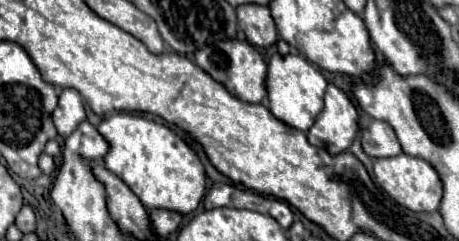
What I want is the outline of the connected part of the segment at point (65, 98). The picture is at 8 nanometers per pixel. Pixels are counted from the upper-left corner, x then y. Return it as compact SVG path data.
M64 89L60 93L58 107L54 109L52 117L54 117L54 125L56 125L58 133L62 137L68 137L74 131L74 127L86 119L80 93L74 89Z

